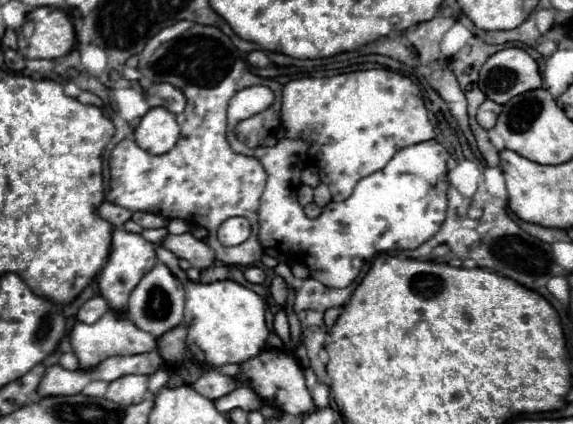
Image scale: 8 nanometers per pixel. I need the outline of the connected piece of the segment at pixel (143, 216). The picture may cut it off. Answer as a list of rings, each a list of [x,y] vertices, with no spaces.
[[[136,211],[132,215],[132,219],[138,225],[142,225],[144,229],[158,229],[158,227],[166,227],[168,225],[168,221],[164,217],[160,217],[160,215],[156,215],[156,213],[140,213],[140,211]]]

